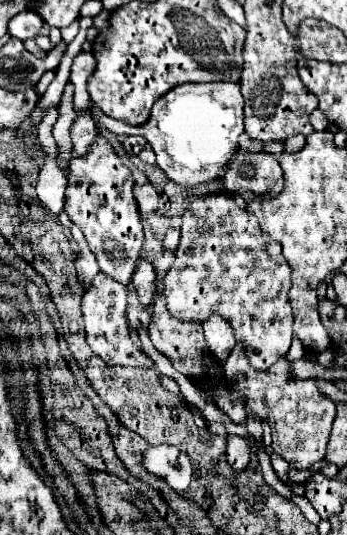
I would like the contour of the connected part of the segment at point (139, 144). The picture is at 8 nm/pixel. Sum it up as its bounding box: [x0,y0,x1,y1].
[123,136,147,154]

